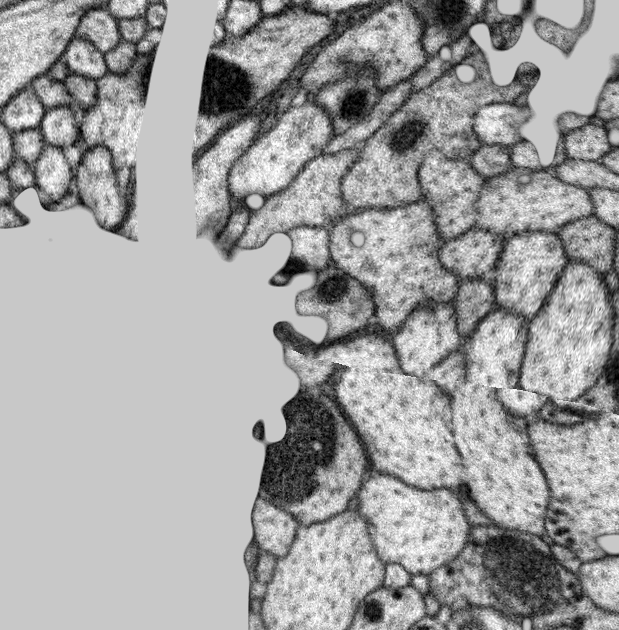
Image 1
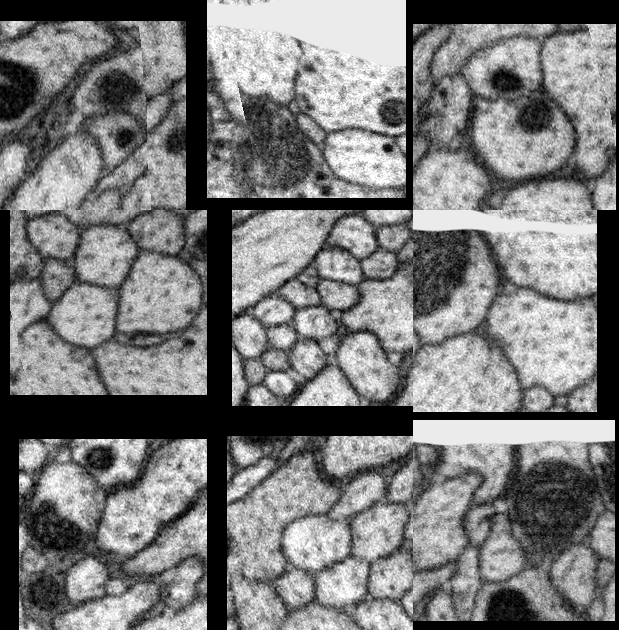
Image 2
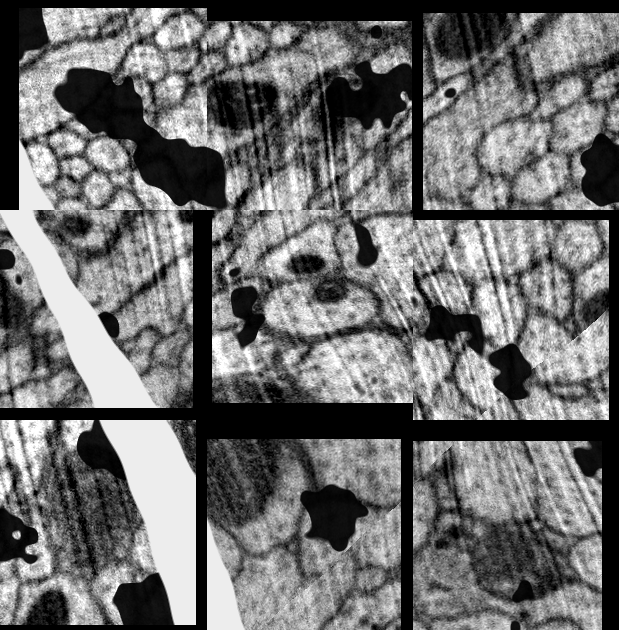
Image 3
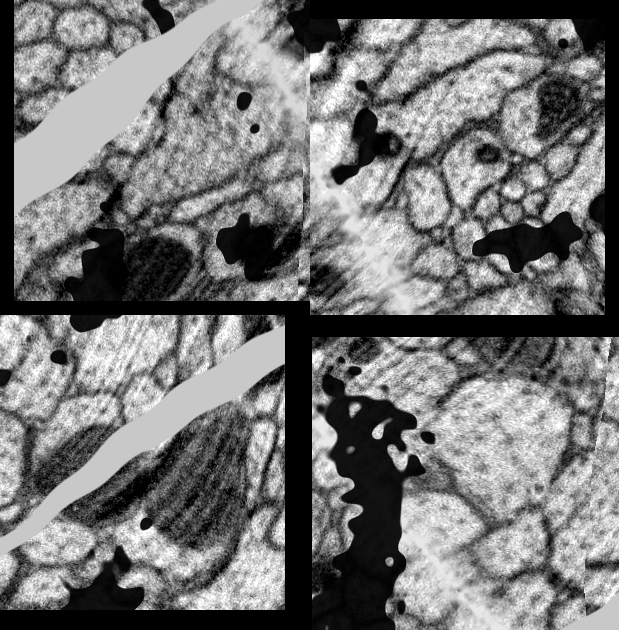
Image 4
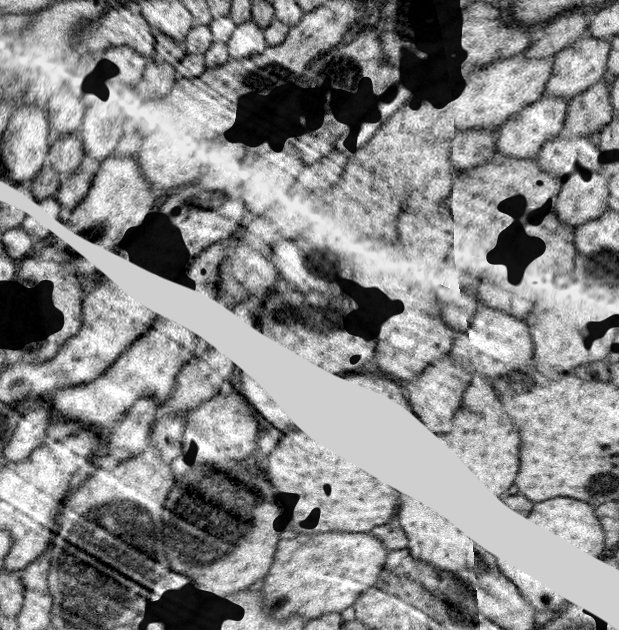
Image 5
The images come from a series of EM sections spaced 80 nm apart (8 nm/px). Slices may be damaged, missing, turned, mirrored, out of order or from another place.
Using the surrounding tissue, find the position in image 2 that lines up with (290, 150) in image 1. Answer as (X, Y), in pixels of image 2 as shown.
(71, 179)

